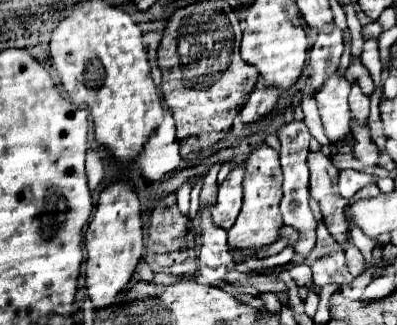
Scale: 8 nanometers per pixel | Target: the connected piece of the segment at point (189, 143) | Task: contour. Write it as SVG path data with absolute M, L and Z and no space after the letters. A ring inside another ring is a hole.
M233 59L231 67L227 67L227 71L223 71L223 75L219 75L219 79L211 83L211 87L189 87L189 83L179 83L179 81L163 83L165 101L175 117L177 139L183 145L181 157L211 147L227 133L227 129L231 127L237 115L237 109L247 101L247 95L251 93L251 87L255 87L257 79L259 71L255 71L255 67L243 63L243 59Z

